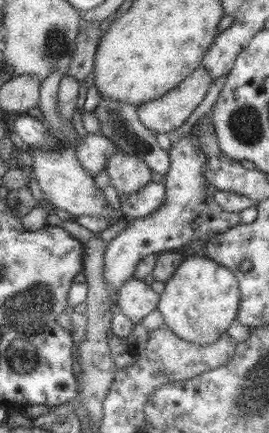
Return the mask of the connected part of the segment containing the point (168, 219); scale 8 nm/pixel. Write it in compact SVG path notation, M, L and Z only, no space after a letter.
M194 133L178 138L167 150L169 169L164 177L165 197L162 204L144 218L131 219L123 230L110 239L103 250L102 278L109 288L109 302L118 308L120 287L134 274L136 265L145 256L171 251L188 242L211 240L213 236L239 224L239 214L222 210L206 195L204 175L206 153L199 147Z

